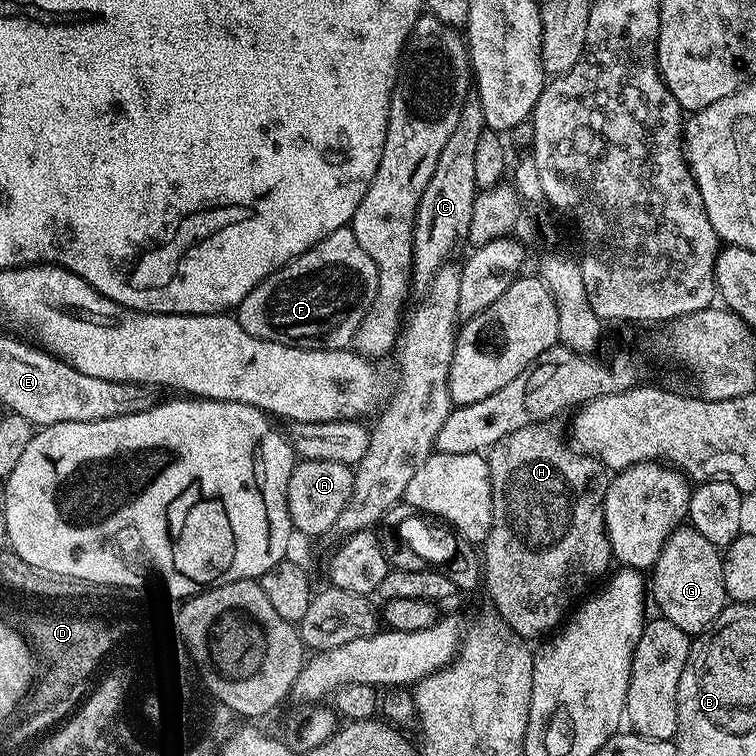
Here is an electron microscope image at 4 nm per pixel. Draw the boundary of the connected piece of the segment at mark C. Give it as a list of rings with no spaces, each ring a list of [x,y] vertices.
[[[465,100],[458,114],[458,126],[454,126],[454,134],[450,134],[445,148],[442,149],[438,166],[434,166],[434,174],[430,182],[426,182],[426,190],[422,190],[422,198],[418,202],[412,243],[412,287],[417,293],[427,292],[438,270],[455,257],[452,255],[460,244],[460,232],[462,236],[468,231],[478,193],[474,182],[474,157],[478,138],[485,130],[479,100]]]

